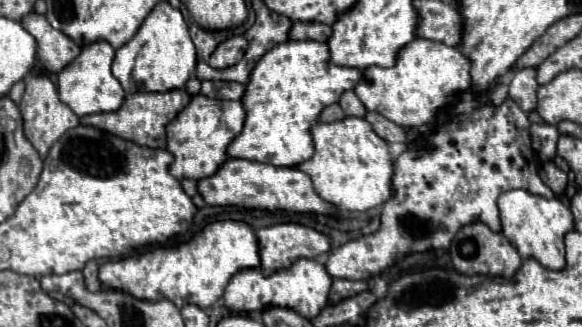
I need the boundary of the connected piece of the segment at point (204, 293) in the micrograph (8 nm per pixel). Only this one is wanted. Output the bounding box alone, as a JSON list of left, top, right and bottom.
[99,220,259,308]

